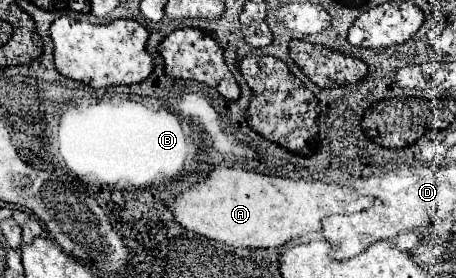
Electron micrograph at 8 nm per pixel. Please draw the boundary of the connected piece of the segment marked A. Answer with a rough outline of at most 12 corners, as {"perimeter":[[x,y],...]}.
{"perimeter":[[214,170],[168,208],[234,248],[278,248],[372,198]]}

